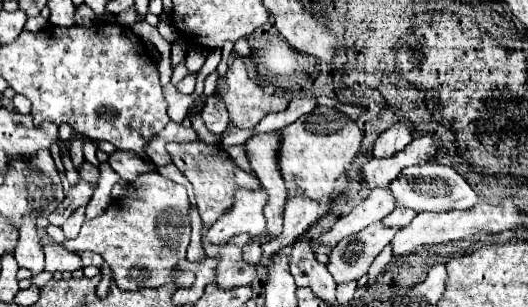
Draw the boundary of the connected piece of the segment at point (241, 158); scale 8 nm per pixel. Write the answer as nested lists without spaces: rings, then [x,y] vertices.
[[[233,145],[233,147],[227,147],[227,157],[233,165],[239,165],[239,169],[247,171],[253,175],[253,169],[249,165],[249,159],[247,159],[247,153],[245,153],[245,145]]]

